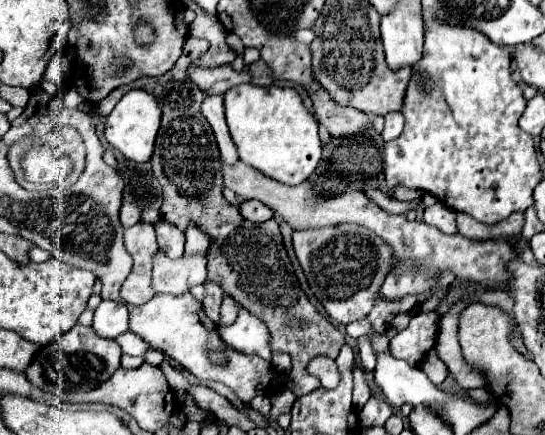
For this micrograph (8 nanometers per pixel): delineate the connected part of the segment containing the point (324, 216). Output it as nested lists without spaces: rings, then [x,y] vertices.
[[[241,161],[235,165],[223,165],[223,177],[225,177],[225,187],[235,191],[235,195],[243,199],[259,199],[275,213],[279,213],[291,229],[301,231],[301,229],[333,227],[341,223],[355,223],[377,233],[391,247],[393,257],[397,261],[379,289],[379,295],[385,301],[399,301],[399,297],[405,295],[421,295],[433,291],[433,283],[439,281],[441,271],[451,271],[455,279],[477,283],[483,289],[507,291],[507,287],[511,285],[511,275],[507,273],[507,261],[517,259],[519,253],[505,239],[471,241],[461,235],[445,235],[437,227],[431,227],[427,223],[407,221],[405,215],[385,213],[359,189],[345,189],[339,195],[323,195],[323,191],[311,181],[289,187],[271,177],[265,177],[263,173]]]

